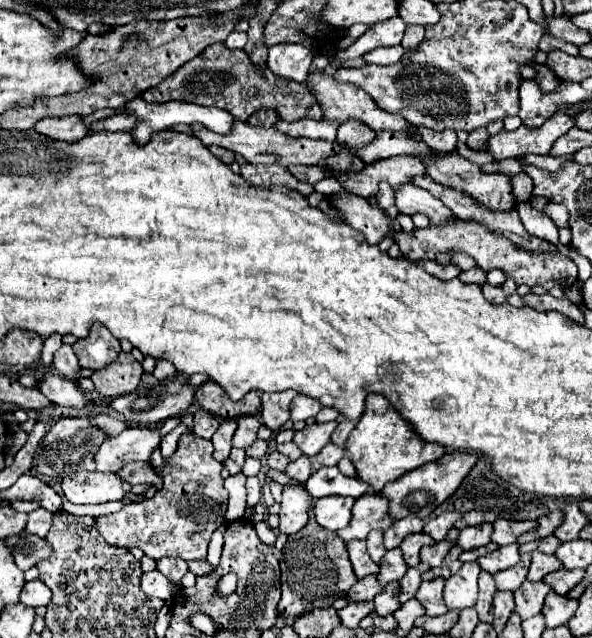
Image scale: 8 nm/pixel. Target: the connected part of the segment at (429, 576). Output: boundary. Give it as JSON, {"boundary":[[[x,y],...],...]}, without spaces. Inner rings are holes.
{"boundary":[[[455,544],[451,550],[449,550],[449,554],[445,556],[445,560],[443,560],[443,564],[439,566],[439,568],[431,568],[431,570],[427,570],[425,574],[423,574],[423,580],[433,580],[433,578],[437,578],[437,576],[441,576],[441,578],[449,578],[449,576],[453,576],[459,568],[461,568],[461,562],[459,562],[459,554],[461,554],[463,550]]]}

